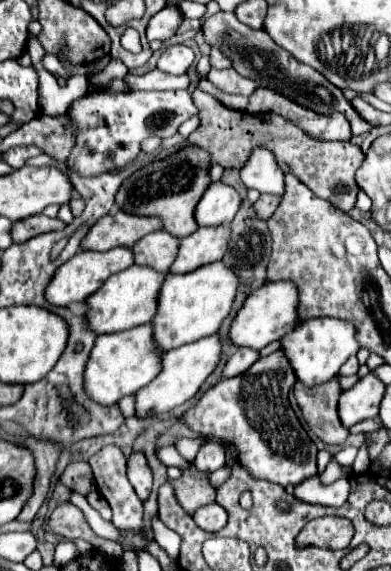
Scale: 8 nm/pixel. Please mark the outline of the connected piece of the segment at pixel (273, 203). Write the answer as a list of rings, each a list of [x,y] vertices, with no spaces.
[[[260,195],[260,199],[252,205],[256,211],[256,217],[262,221],[268,221],[272,217],[272,213],[276,211],[280,203],[280,197],[272,197],[272,195]]]

